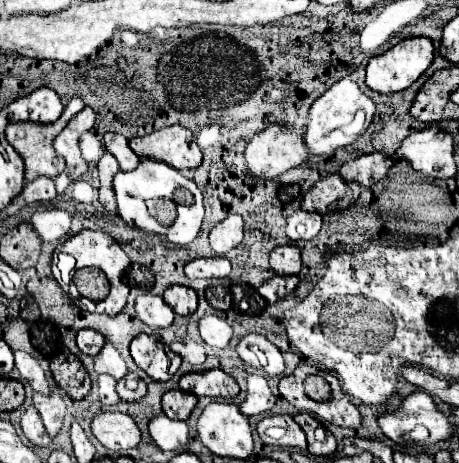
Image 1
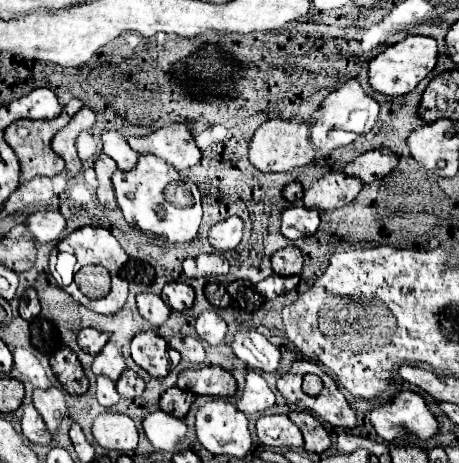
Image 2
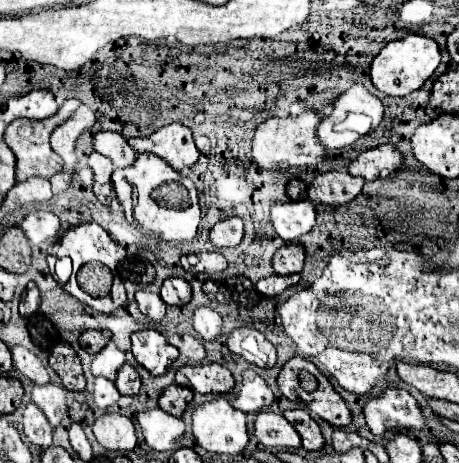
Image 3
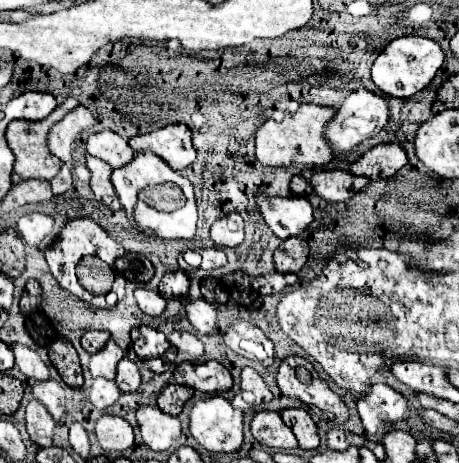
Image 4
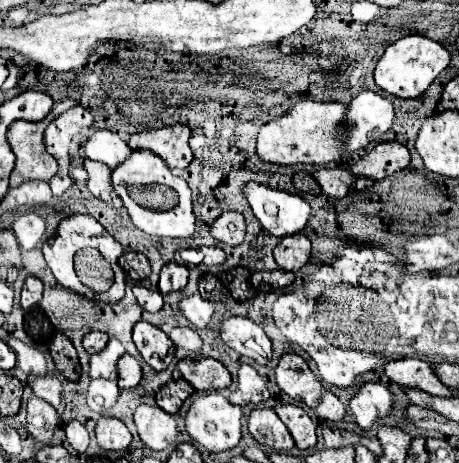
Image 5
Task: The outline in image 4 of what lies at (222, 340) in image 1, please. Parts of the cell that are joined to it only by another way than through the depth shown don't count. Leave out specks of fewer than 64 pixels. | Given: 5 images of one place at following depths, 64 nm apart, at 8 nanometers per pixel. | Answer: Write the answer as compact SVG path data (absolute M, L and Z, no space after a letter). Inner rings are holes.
M202 298L186 304L186 318L200 334L208 334L216 328L216 310Z

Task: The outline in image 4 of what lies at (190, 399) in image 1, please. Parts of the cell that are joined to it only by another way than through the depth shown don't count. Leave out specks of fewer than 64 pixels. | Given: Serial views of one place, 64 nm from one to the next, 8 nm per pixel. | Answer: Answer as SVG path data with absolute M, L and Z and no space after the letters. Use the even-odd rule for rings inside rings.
M168 384L160 396L158 396L158 408L166 414L178 416L182 412L184 402L194 394L194 390L190 386L182 386L182 384Z

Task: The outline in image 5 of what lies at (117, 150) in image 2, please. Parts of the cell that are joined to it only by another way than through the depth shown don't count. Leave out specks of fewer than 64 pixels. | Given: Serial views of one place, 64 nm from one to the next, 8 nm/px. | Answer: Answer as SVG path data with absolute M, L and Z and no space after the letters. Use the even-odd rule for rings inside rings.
M98 130L86 142L84 150L86 150L86 158L102 162L110 168L116 168L132 154L132 148L118 134L110 132L110 130Z

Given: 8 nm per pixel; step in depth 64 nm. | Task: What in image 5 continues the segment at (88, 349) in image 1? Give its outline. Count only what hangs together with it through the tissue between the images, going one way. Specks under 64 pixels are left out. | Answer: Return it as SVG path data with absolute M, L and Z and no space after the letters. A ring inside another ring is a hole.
M90 332L84 336L84 348L88 354L102 352L106 342L108 342L108 334L104 334L104 332Z

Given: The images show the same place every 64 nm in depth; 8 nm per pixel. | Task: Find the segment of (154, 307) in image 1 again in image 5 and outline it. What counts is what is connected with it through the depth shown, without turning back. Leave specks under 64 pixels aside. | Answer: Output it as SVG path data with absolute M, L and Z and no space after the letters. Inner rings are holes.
M134 286L134 296L136 296L138 304L148 312L158 312L162 308L162 294L158 290Z

